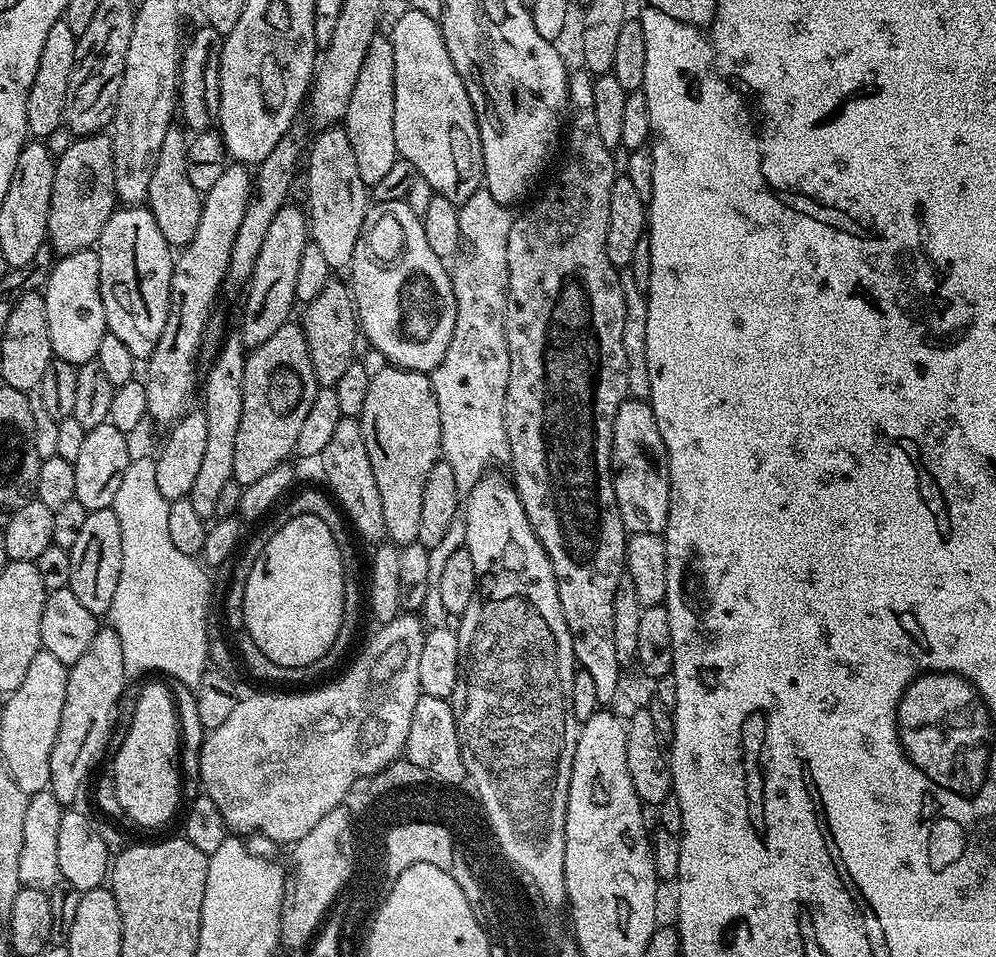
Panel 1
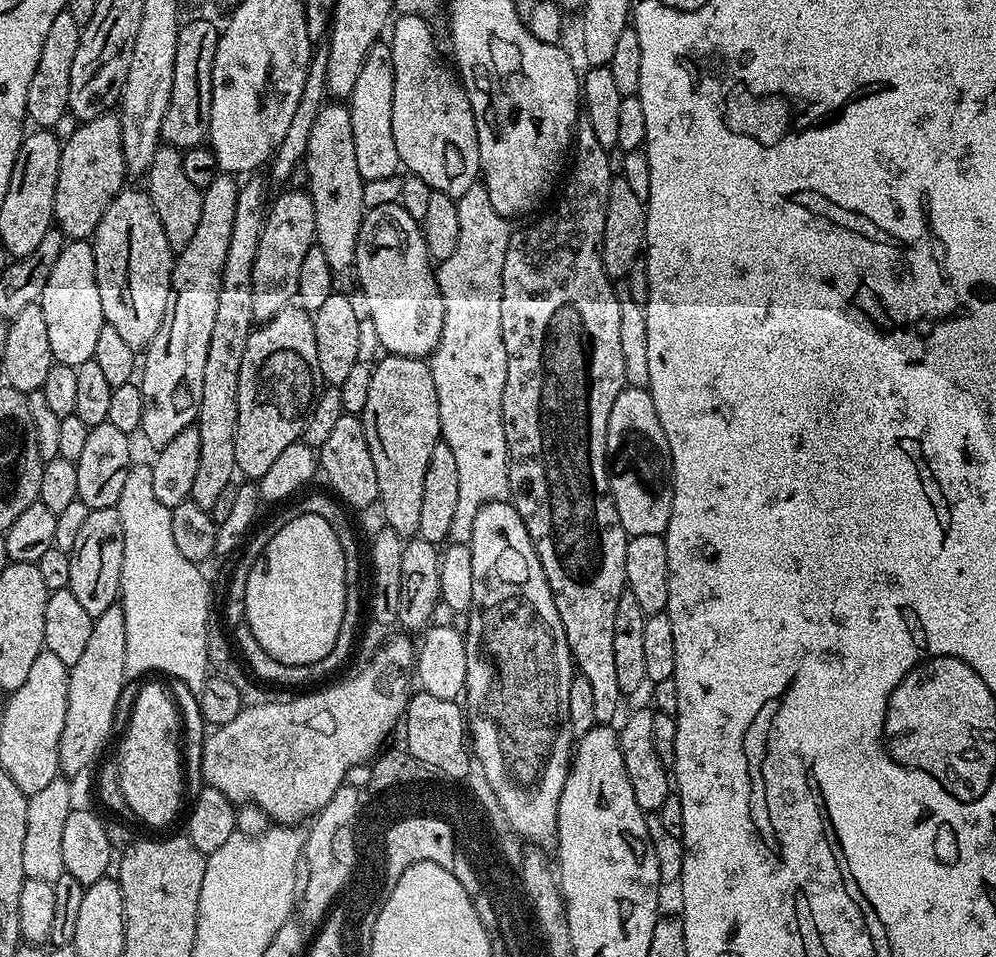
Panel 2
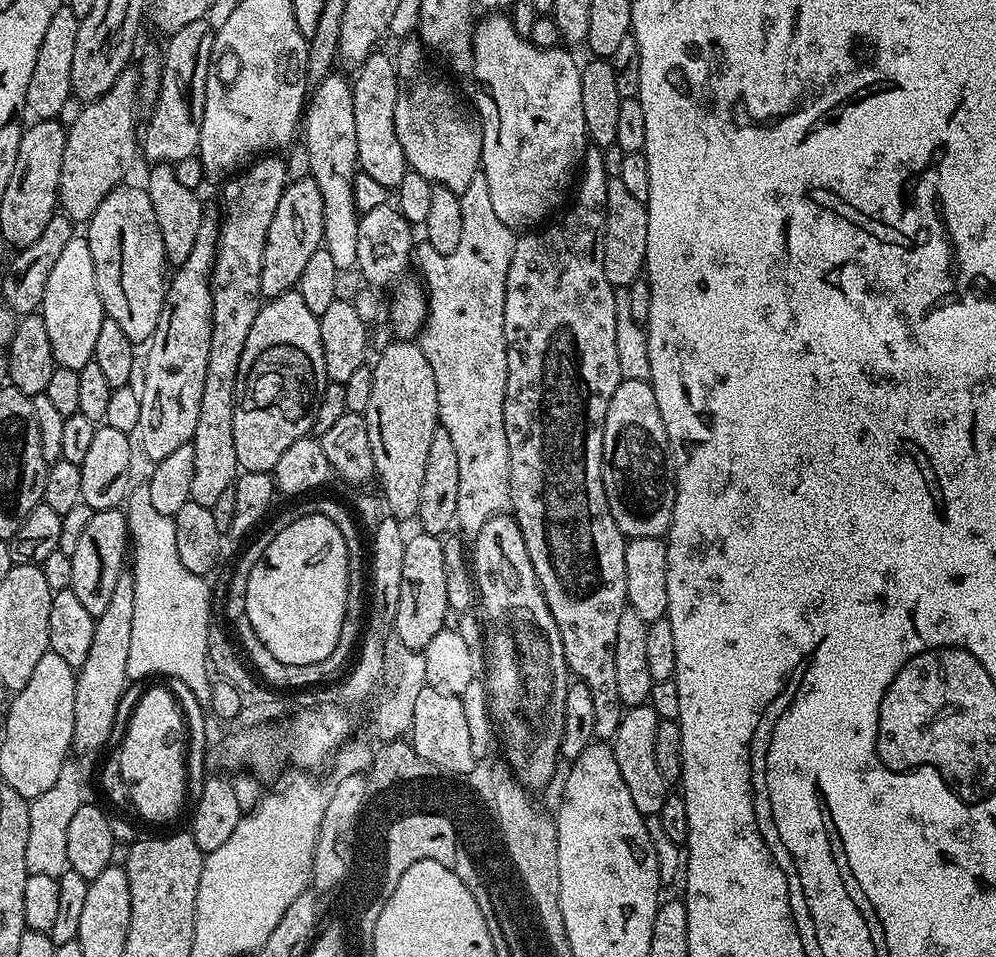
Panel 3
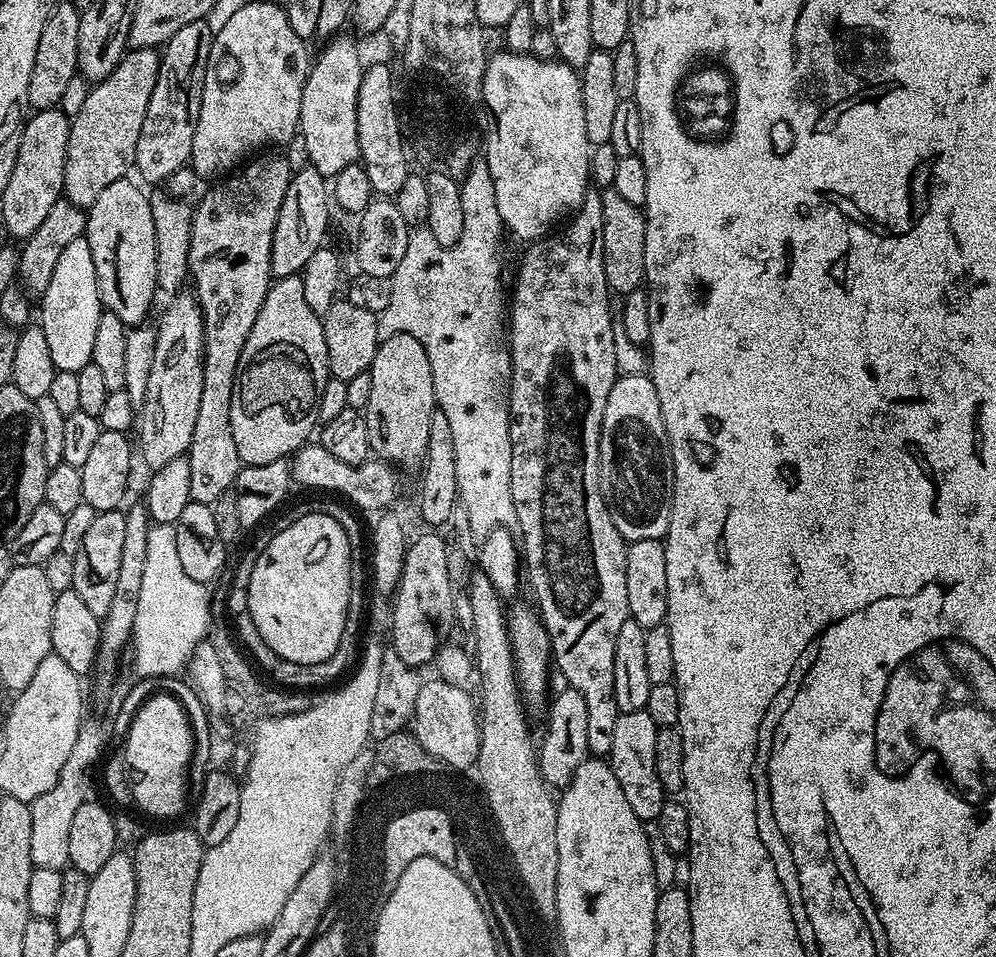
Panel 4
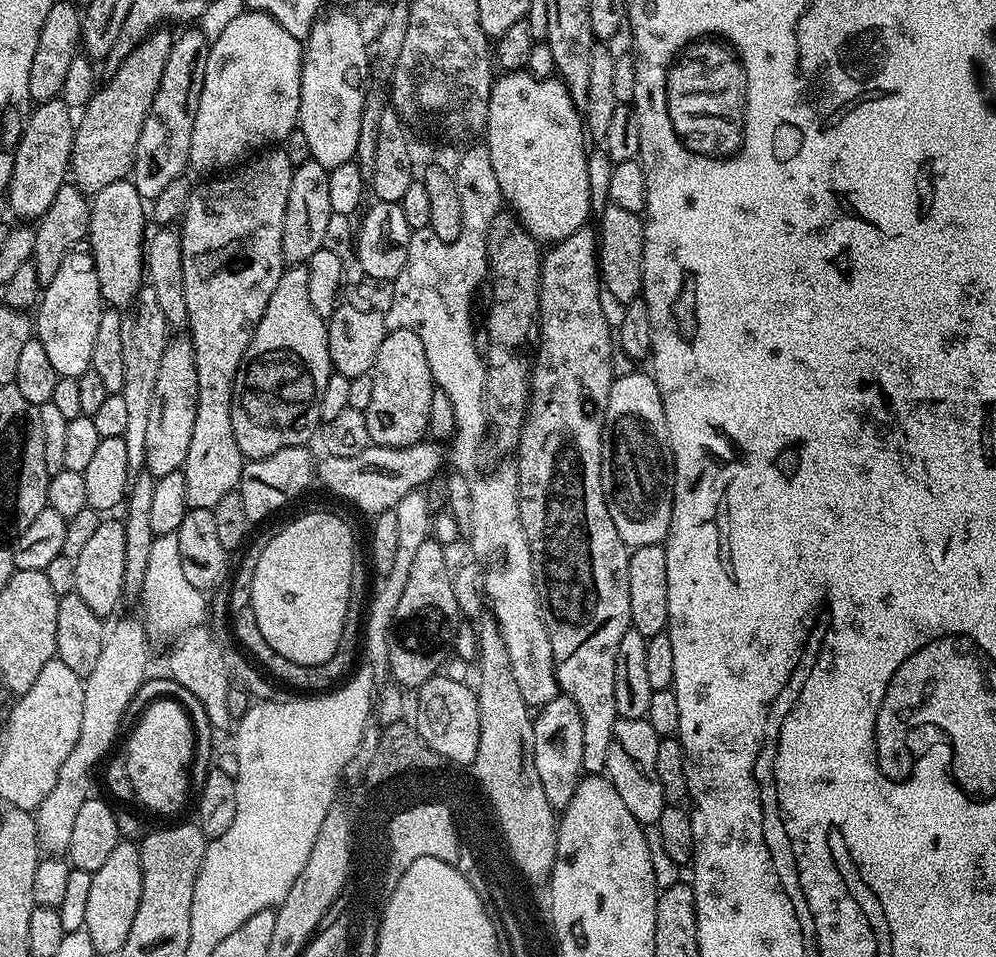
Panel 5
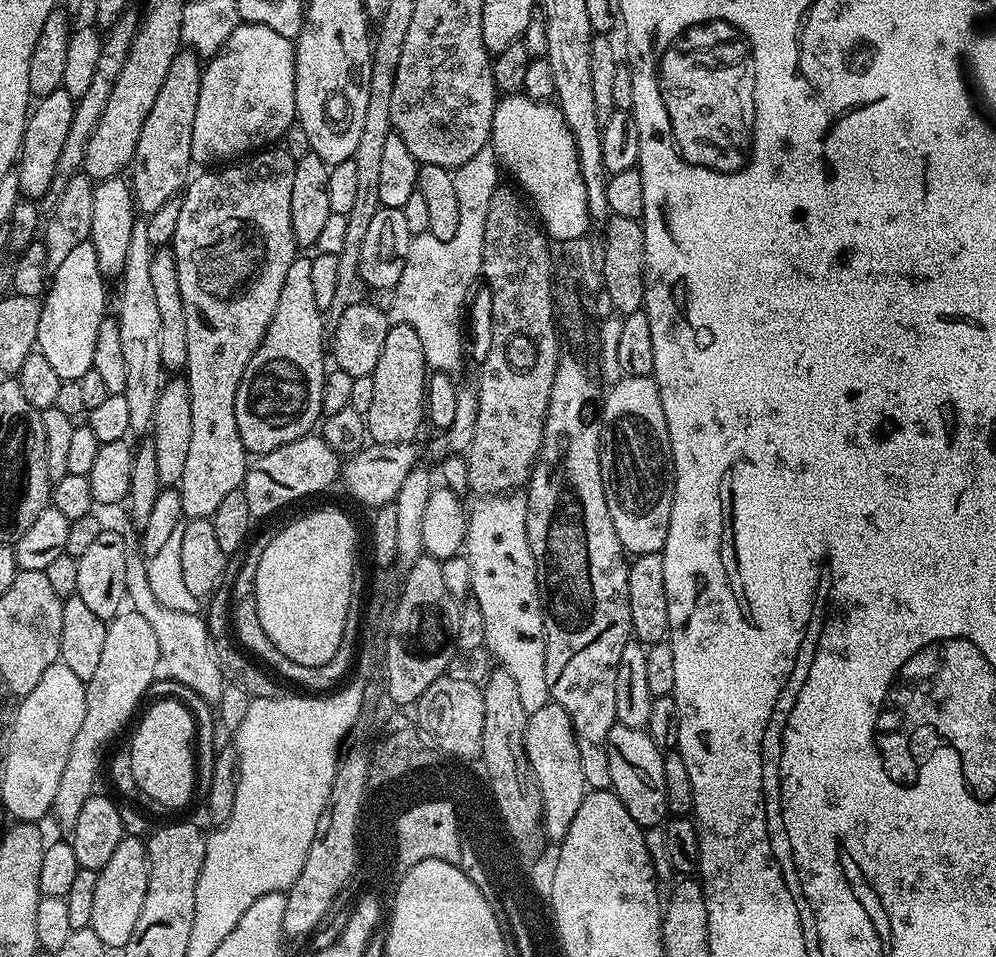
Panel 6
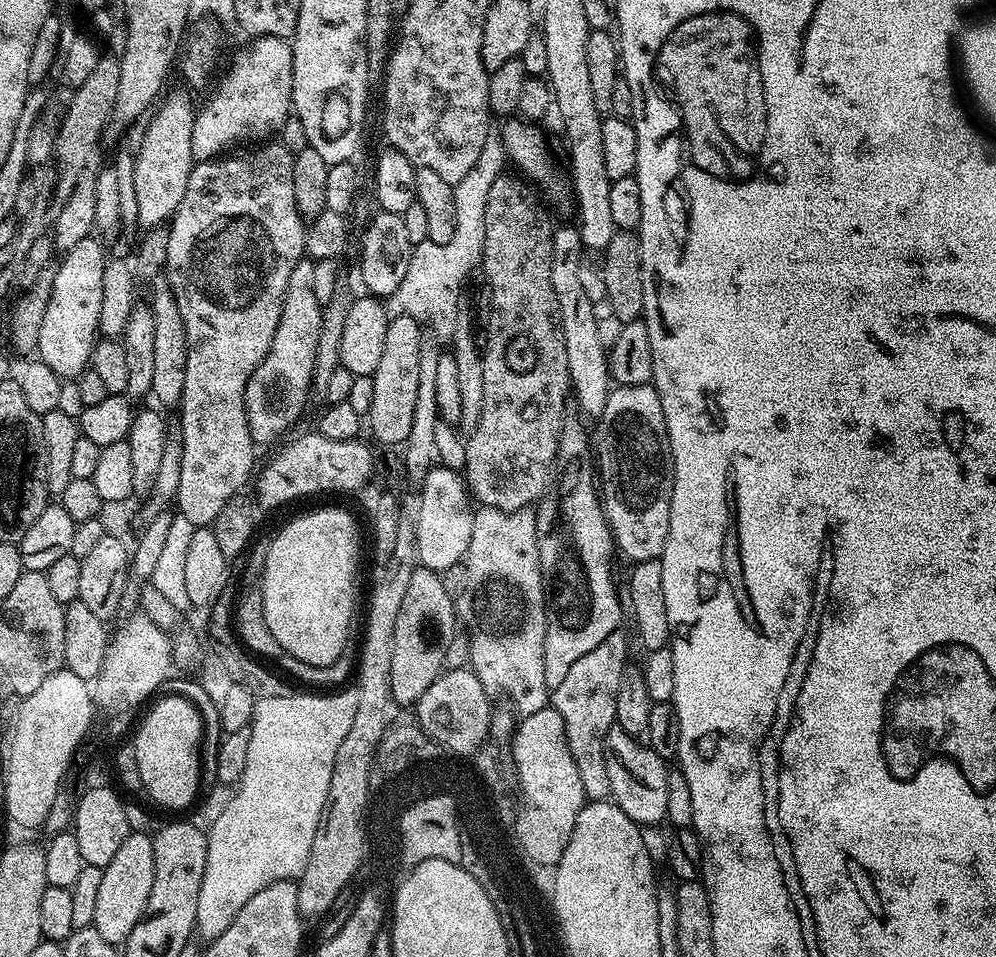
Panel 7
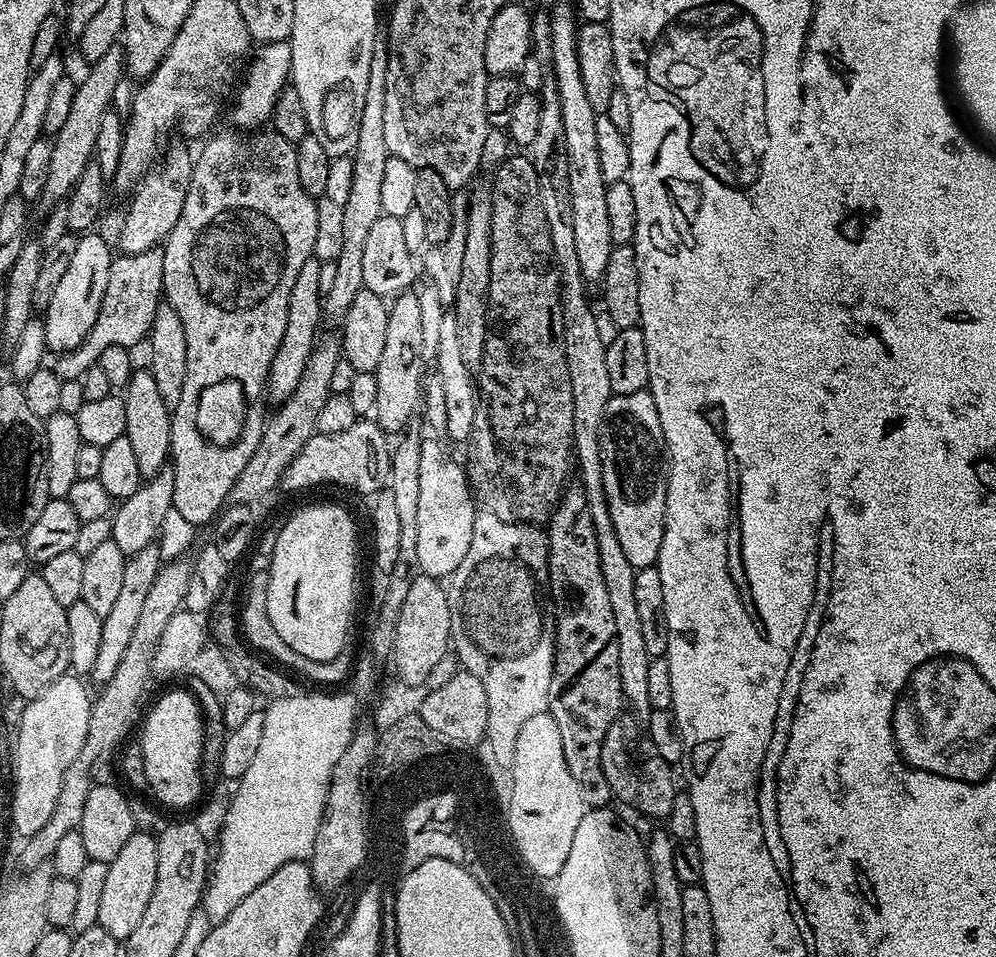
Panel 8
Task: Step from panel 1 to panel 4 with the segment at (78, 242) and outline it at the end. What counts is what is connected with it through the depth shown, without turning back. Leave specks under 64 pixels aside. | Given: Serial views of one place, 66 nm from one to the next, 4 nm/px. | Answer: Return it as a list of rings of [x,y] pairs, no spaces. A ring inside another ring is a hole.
[[[133,48],[114,66],[114,70],[99,82],[93,83],[86,94],[82,110],[70,120],[70,142],[66,142],[66,166],[64,167],[63,199],[85,210],[98,202],[98,194],[114,182],[129,175],[130,165],[136,159],[138,134],[142,134],[142,118],[146,118],[146,106],[150,106],[150,94],[154,94],[154,82],[158,82],[161,53],[154,48]]]

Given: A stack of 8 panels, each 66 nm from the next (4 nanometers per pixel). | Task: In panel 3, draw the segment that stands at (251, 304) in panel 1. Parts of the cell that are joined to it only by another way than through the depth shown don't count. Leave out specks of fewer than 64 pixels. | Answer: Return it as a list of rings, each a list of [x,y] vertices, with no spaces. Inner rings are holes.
[[[311,176],[289,182],[284,187],[282,198],[278,198],[278,210],[274,210],[270,230],[266,230],[266,250],[262,250],[261,297],[271,298],[293,291],[299,285],[306,262],[323,242],[324,219],[318,182],[314,182]]]

